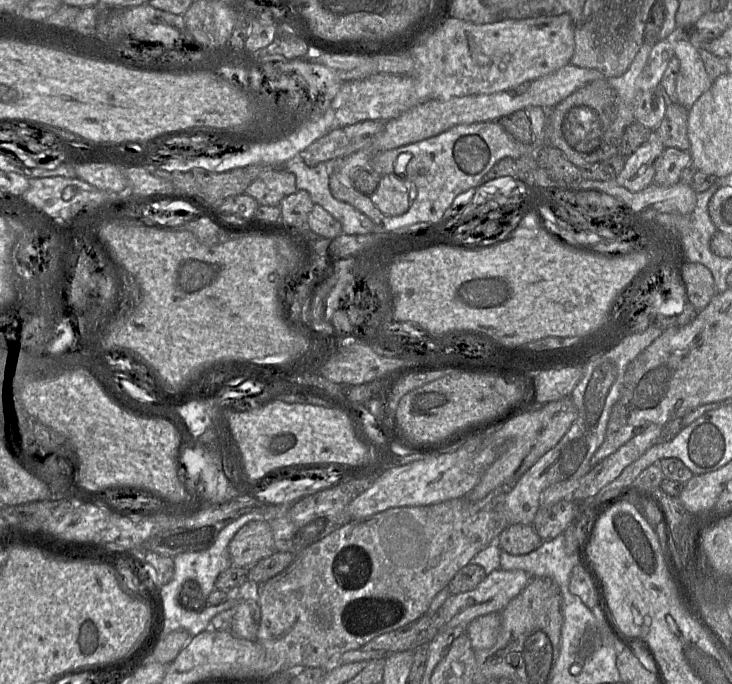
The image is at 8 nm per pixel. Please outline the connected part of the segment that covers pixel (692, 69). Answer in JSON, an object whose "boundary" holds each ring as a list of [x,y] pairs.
{"boundary":[[[678,28],[668,36],[666,40],[673,44],[675,56],[680,60],[680,69],[677,76],[678,103],[689,109],[699,99],[699,97],[709,89],[713,80],[707,73],[699,50],[690,42],[686,29]]]}

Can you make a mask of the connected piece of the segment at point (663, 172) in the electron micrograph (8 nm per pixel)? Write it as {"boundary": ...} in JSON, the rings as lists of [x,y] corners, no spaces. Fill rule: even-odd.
{"boundary":[[[665,148],[655,162],[653,184],[672,186],[680,182],[682,170],[692,161],[689,151]]]}

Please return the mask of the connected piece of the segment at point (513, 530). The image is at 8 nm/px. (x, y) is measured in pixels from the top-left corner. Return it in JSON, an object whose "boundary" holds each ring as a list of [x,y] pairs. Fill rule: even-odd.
{"boundary":[[[509,525],[498,537],[501,550],[511,555],[525,555],[536,550],[543,539],[531,525]]]}

